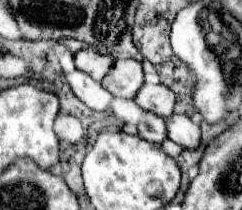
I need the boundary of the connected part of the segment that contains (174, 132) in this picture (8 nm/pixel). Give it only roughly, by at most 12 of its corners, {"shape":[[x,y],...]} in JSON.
{"shape":[[187,115],[167,123],[171,141],[189,151],[201,143],[201,127]]}

